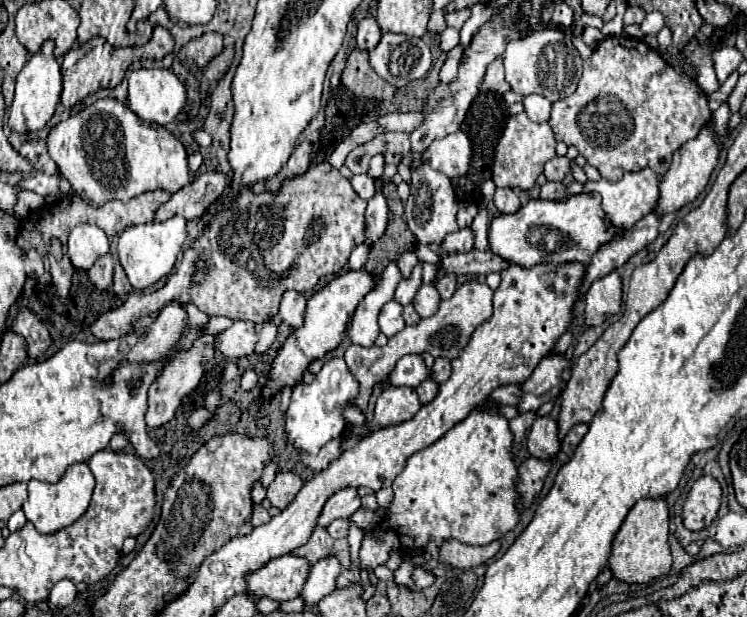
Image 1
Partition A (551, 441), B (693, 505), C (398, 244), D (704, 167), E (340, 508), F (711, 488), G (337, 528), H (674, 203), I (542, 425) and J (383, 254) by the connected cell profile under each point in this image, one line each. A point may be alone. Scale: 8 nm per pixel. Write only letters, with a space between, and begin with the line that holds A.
A I
B F
C J
D H
E
G

